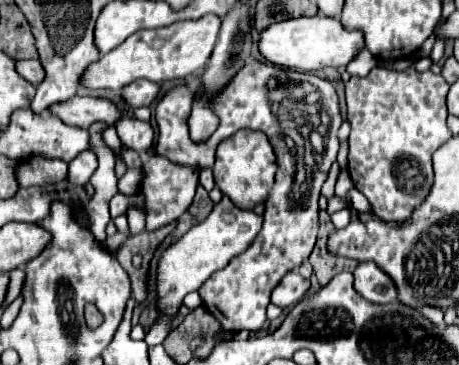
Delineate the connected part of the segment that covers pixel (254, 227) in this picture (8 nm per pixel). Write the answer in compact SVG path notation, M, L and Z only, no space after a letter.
M223 196L219 204L215 204L213 212L197 226L193 226L187 234L183 234L179 240L175 240L159 258L157 276L155 276L155 290L157 290L157 318L151 324L145 342L147 346L161 344L167 334L171 332L171 324L175 316L179 314L181 302L189 292L199 290L199 286L217 270L225 268L229 260L237 254L241 254L251 240L261 230L263 218L257 216L253 210L241 210L235 208L235 204Z

